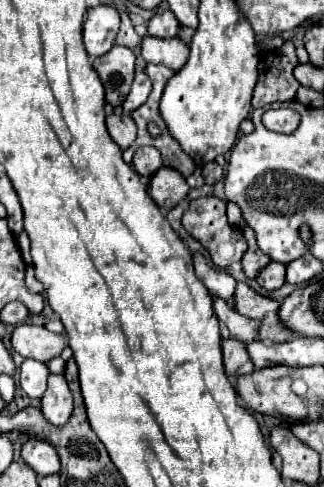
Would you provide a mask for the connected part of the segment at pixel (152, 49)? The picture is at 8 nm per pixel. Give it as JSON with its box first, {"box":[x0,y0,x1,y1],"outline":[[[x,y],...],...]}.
{"box":[142,35,190,71],"outline":[[[146,35],[142,39],[142,57],[148,63],[160,63],[172,71],[180,71],[186,63],[188,55],[190,55],[190,49],[180,37],[156,39],[156,37]]]}

